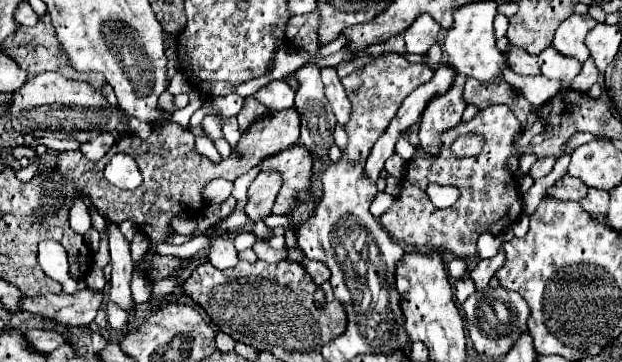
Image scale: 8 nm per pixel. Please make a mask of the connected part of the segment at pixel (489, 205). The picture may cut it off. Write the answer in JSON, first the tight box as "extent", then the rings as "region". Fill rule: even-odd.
{"extent":[379,104,523,258],"region":[[[505,104],[489,106],[485,110],[479,110],[471,122],[461,122],[455,128],[443,132],[441,136],[441,154],[429,156],[423,152],[423,148],[417,148],[417,154],[407,162],[407,172],[401,180],[401,194],[393,202],[393,206],[379,218],[381,226],[403,246],[417,248],[417,250],[445,250],[451,252],[457,258],[469,258],[477,256],[477,238],[483,232],[493,232],[497,228],[497,222],[509,216],[509,226],[521,216],[523,196],[517,190],[517,182],[513,172],[507,170],[507,158],[511,156],[513,140],[523,132],[517,116],[507,108]],[[473,128],[479,128],[485,138],[497,138],[487,140],[483,152],[477,158],[455,158],[449,150],[451,140],[459,132],[469,132]],[[439,184],[439,186],[455,186],[459,188],[459,202],[457,212],[451,210],[439,210],[431,204],[427,186]]]}

